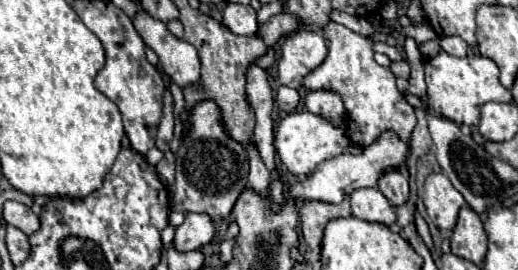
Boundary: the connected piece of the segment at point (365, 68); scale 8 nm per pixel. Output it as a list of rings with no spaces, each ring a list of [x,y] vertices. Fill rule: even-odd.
[[[329,22],[323,28],[323,38],[329,50],[327,58],[323,60],[323,64],[319,64],[315,70],[311,70],[303,78],[303,88],[305,90],[331,90],[341,96],[347,108],[347,116],[349,116],[349,124],[345,132],[351,144],[359,148],[367,148],[387,130],[395,132],[403,142],[409,142],[411,132],[417,124],[415,110],[399,94],[393,72],[375,62],[373,40],[337,22]]]

